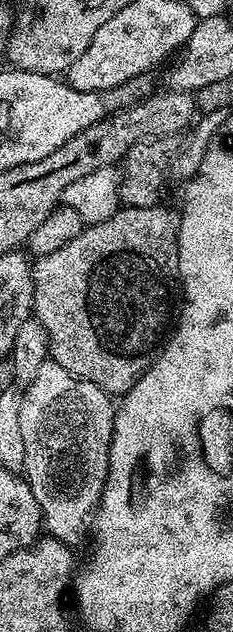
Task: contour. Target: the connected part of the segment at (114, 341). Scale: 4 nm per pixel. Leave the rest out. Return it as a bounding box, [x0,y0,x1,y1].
[31,204,175,396]

